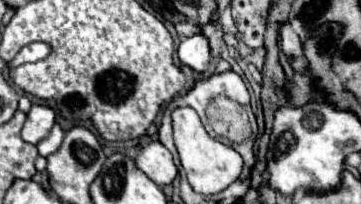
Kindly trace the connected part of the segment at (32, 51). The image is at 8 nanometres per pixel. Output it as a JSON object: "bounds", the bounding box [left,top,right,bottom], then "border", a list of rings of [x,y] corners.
{"bounds":[16,42,52,66],"border":[[[46,42],[28,44],[28,46],[24,46],[24,48],[16,54],[16,66],[22,64],[24,58],[26,58],[26,62],[38,62],[38,60],[42,60],[42,58],[48,58],[50,52],[52,52],[52,46],[46,44]]]}

